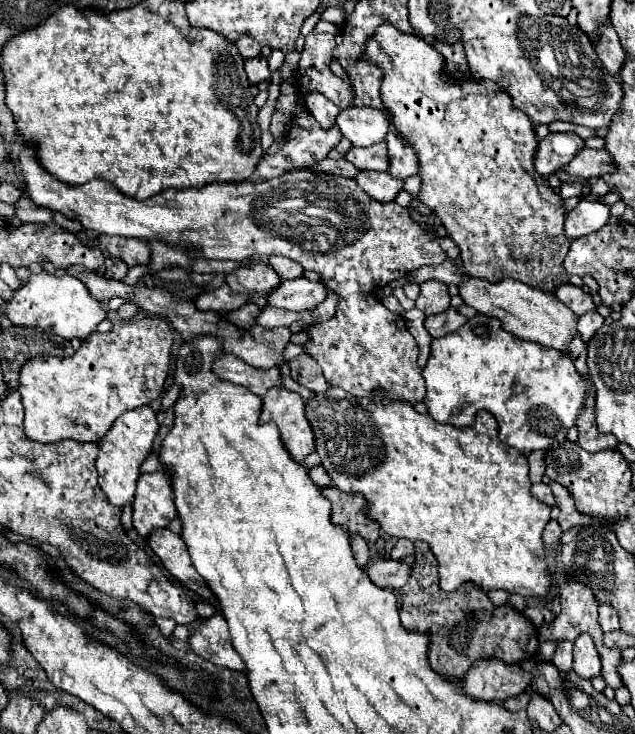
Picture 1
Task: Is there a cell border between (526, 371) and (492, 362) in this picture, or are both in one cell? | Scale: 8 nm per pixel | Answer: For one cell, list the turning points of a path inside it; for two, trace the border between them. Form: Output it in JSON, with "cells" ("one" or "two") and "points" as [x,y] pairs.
{"cells":"one","points":[[511,362]]}

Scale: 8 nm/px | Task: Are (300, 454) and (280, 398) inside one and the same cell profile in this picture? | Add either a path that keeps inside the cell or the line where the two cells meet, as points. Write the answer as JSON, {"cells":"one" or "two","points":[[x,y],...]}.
{"cells":"one","points":[[287,427]]}

